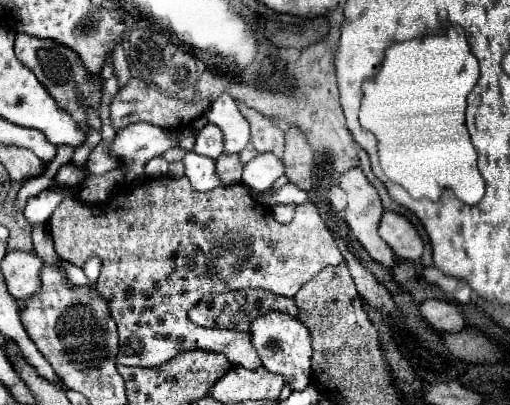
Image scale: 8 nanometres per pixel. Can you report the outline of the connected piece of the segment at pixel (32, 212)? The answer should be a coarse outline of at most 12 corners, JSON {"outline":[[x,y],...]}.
{"outline":[[42,190],[30,198],[24,216],[30,224],[48,222],[66,198],[64,190]]}

